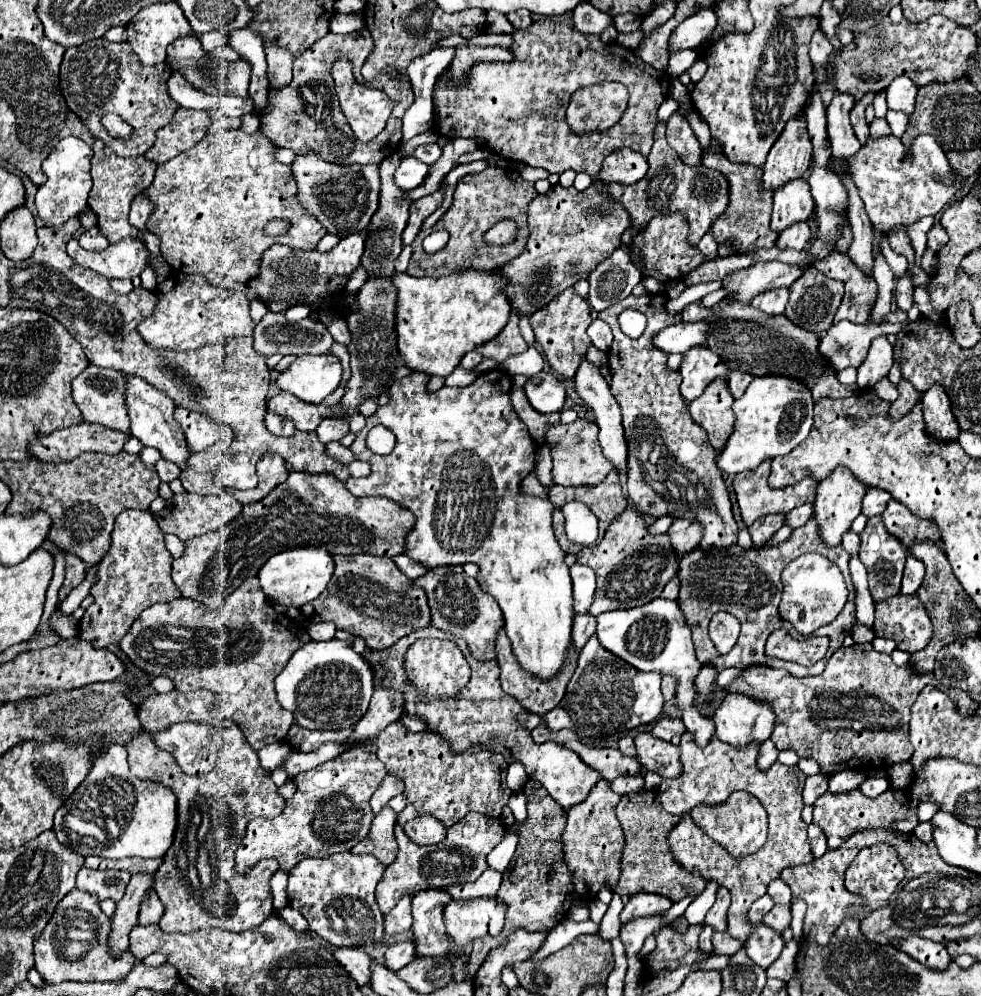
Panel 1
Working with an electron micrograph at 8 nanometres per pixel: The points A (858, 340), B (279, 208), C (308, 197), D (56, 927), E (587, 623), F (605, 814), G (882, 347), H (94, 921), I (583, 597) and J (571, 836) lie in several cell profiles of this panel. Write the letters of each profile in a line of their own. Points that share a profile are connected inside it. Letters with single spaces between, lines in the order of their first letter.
A
B
C
D H
E
F J
G
I

